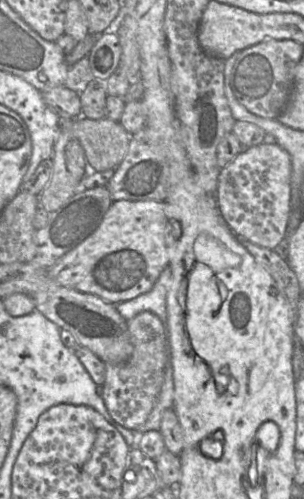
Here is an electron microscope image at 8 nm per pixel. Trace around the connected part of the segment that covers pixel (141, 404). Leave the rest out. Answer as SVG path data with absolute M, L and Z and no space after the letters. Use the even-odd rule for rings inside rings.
M143 311L126 323L133 345L132 355L124 363L105 364L105 380L99 391L111 417L127 429L136 429L146 421L161 391L170 346L166 326L156 314Z

